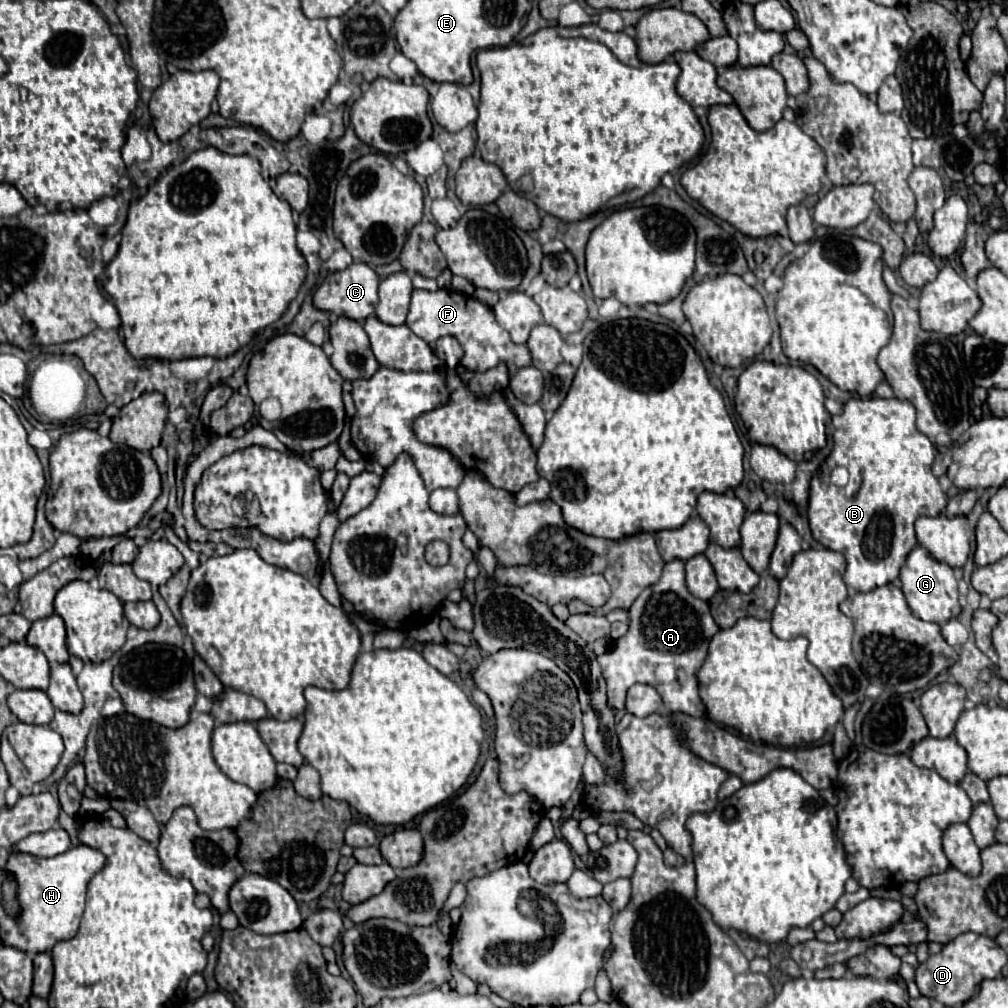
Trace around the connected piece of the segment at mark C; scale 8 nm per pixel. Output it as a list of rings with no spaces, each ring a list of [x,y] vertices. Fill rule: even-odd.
[[[361,261],[351,263],[345,271],[335,271],[325,277],[325,281],[319,285],[319,289],[313,295],[313,307],[321,311],[329,311],[339,317],[365,321],[369,315],[373,315],[373,309],[377,305],[377,285],[379,279],[367,263]]]

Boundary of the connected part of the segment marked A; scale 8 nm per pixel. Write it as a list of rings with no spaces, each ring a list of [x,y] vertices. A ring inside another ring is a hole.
[[[681,559],[665,563],[663,575],[655,585],[649,585],[629,609],[629,633],[615,641],[613,649],[599,655],[603,677],[607,681],[607,701],[613,709],[625,707],[625,693],[633,683],[647,683],[655,687],[663,705],[671,713],[687,713],[691,717],[705,717],[705,707],[697,689],[697,667],[707,655],[709,639],[719,631],[709,613],[709,605],[695,599],[685,587],[685,567]],[[659,663],[673,663],[675,681],[661,683],[655,677]]]

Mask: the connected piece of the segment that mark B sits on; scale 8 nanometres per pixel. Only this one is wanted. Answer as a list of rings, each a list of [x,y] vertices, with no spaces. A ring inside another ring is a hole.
[[[869,397],[869,399],[849,399],[843,405],[843,413],[834,416],[832,424],[835,426],[833,433],[833,449],[829,453],[829,457],[821,463],[821,467],[815,471],[813,479],[811,479],[811,489],[809,489],[809,507],[807,507],[807,517],[809,517],[809,527],[811,533],[815,537],[815,541],[819,541],[823,547],[839,551],[845,555],[847,559],[847,569],[843,573],[843,581],[847,587],[855,589],[855,591],[871,591],[873,587],[881,587],[885,583],[891,583],[899,577],[899,569],[905,563],[909,551],[917,545],[917,537],[915,537],[915,529],[913,523],[917,517],[927,513],[929,507],[929,515],[939,515],[945,505],[947,505],[947,495],[943,493],[939,479],[931,473],[931,465],[935,459],[935,445],[929,441],[927,435],[923,435],[917,425],[915,425],[915,407],[911,401],[903,401],[903,399],[881,399],[881,397]],[[887,521],[889,521],[889,553],[887,553]]]

